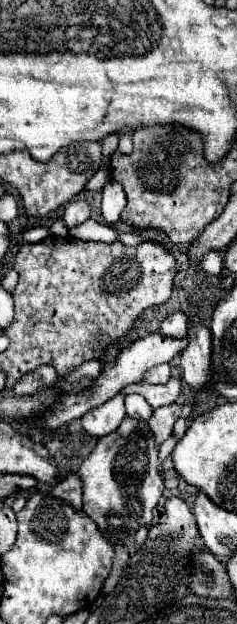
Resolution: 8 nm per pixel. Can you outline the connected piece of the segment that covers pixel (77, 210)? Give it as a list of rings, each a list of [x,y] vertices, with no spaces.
[[[78,199],[78,201],[70,201],[64,209],[64,221],[68,227],[74,227],[74,225],[80,225],[84,223],[86,219],[90,219],[90,207],[84,199]]]

